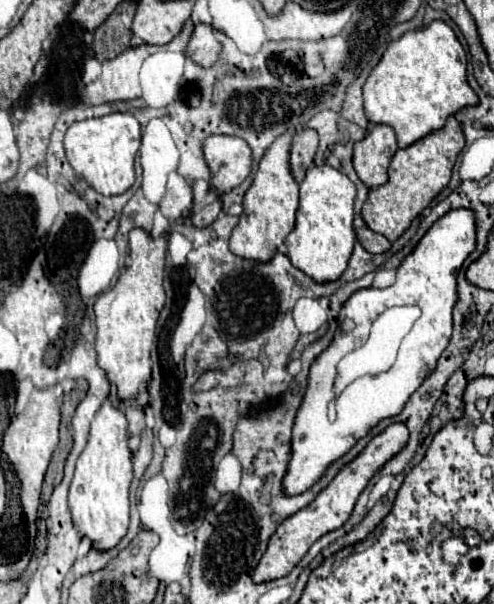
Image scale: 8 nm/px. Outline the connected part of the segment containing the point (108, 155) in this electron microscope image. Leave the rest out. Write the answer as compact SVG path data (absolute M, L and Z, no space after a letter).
M110 113L72 123L64 137L64 151L74 171L98 193L120 195L134 183L134 157L140 147L140 123L130 113Z

